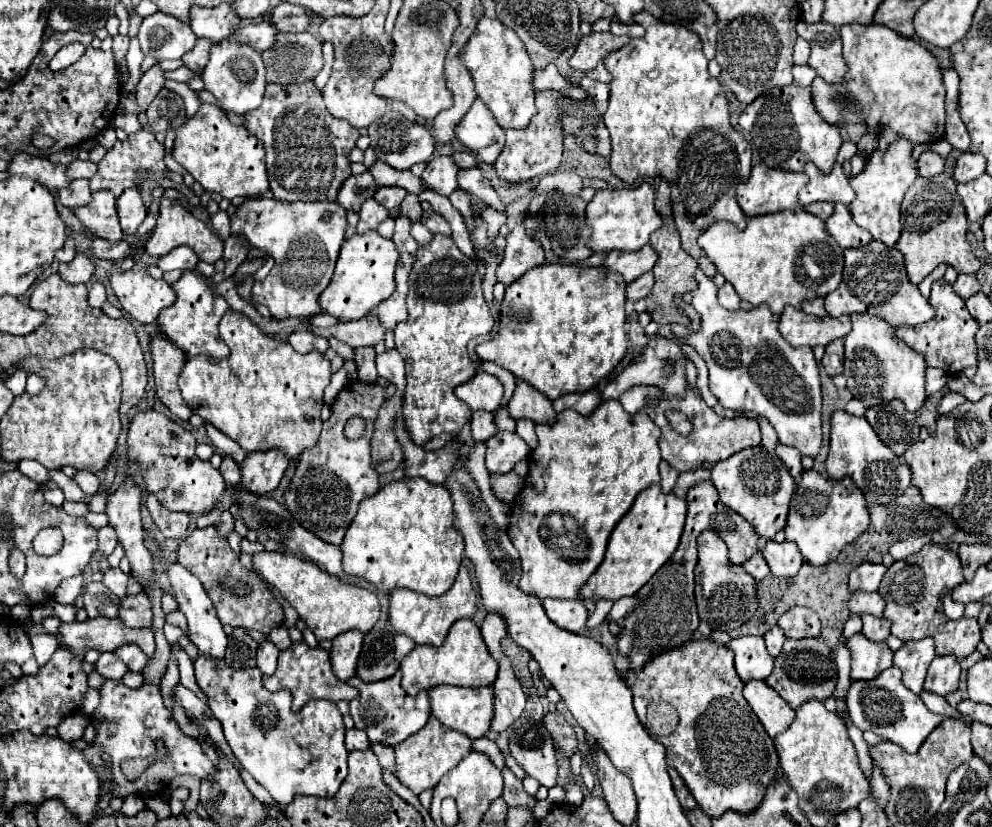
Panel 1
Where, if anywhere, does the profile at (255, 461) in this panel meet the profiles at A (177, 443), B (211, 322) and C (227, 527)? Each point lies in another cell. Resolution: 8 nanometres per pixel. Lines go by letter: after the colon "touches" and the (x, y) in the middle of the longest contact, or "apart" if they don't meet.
A: apart
B: apart
C: apart

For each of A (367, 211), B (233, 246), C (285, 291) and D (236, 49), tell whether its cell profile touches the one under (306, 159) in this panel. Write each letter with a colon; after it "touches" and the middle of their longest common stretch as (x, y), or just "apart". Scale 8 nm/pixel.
A: apart
B: apart
C: touches (304, 200)
D: touches (261, 101)

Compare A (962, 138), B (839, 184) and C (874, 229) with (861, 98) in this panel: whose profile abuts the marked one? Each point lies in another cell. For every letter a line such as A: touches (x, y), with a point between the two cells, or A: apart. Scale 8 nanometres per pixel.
A: touches (944, 103)
B: apart
C: touches (903, 138)

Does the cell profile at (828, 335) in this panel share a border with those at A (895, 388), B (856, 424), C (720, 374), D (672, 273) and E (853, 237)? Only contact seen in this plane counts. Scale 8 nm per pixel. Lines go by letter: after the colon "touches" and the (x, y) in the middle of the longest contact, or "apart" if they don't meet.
A: touches (851, 327)
B: apart
C: touches (787, 340)
D: apart
E: apart

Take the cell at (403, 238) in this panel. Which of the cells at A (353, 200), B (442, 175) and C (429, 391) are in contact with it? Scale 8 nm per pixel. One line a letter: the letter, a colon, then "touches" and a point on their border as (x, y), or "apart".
A: apart
B: apart
C: touches (415, 256)

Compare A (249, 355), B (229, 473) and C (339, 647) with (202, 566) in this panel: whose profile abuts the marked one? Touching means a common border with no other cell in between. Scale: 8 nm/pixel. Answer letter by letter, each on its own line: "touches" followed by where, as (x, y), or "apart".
A: apart
B: apart
C: apart

